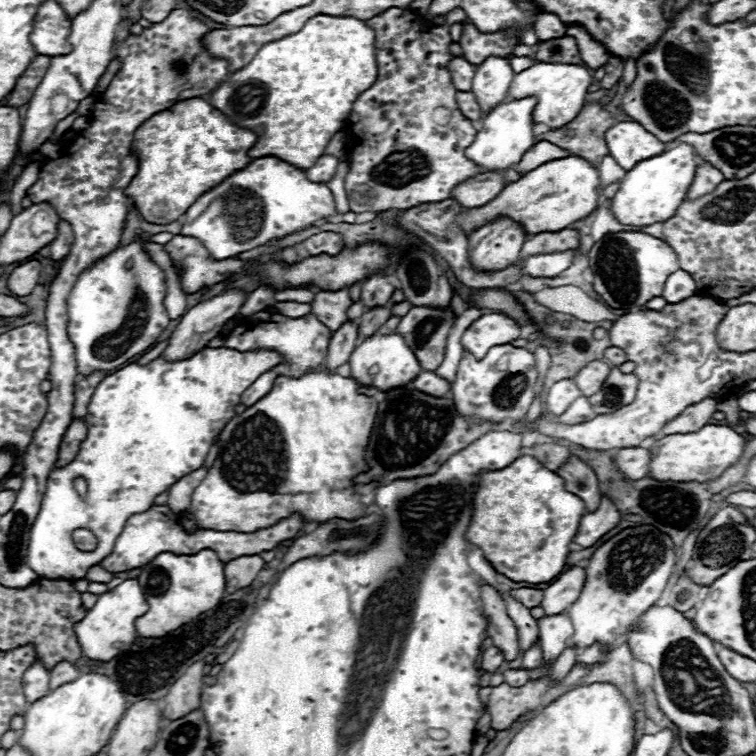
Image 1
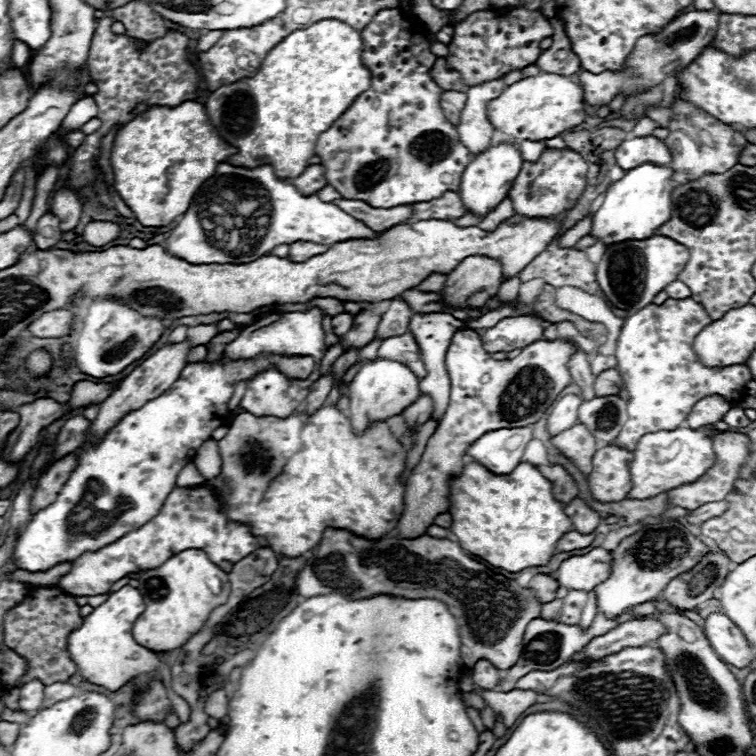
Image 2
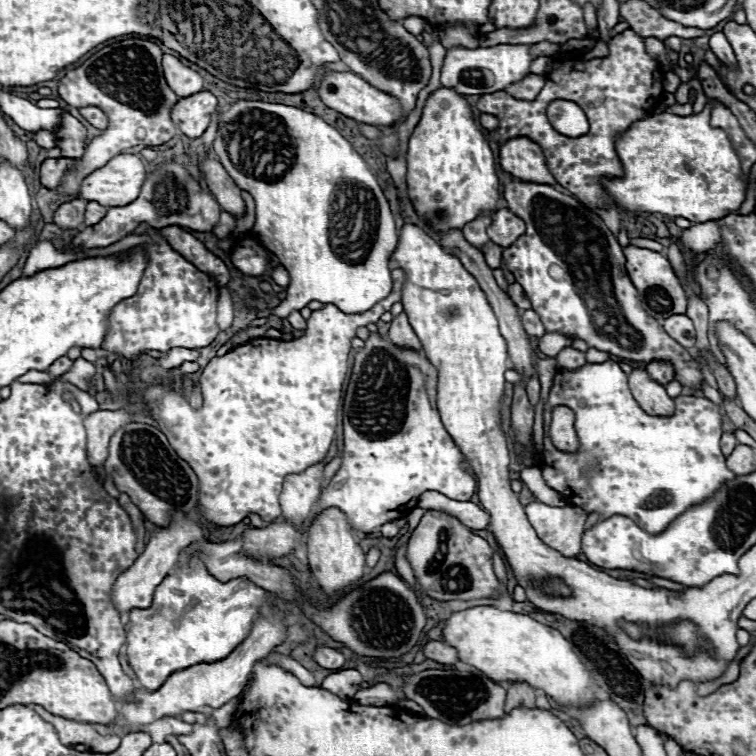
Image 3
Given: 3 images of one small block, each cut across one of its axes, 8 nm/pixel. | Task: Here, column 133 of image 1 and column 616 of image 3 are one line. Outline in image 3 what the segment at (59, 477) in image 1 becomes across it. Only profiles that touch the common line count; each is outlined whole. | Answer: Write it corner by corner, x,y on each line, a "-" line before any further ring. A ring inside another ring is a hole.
612,360
604,364
586,364
574,372
558,370
544,408
546,438
542,476
546,484
560,492
568,504
580,506
588,514
596,512
600,520
608,520
610,516
630,516
630,520
634,520
644,532
664,532
682,512
686,512
686,508
710,500
726,480
736,478
736,474
726,468
722,452
718,452
718,440
722,436
720,408
704,396
678,396
674,402
676,412
672,416
648,416
632,398
626,374
-
556,406
568,406
576,414
576,432
580,438
580,450
576,454
556,450
548,438
548,426

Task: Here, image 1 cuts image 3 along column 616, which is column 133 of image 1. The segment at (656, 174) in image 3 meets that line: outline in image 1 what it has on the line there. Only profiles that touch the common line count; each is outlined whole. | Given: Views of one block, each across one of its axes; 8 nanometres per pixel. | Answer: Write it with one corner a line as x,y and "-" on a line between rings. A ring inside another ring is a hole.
190,98
148,118
136,132
132,152
138,158
138,174
124,194
146,222
170,224
178,220
198,196
208,192
232,172
246,168
252,158
248,150
256,134
234,126
222,112
202,98

